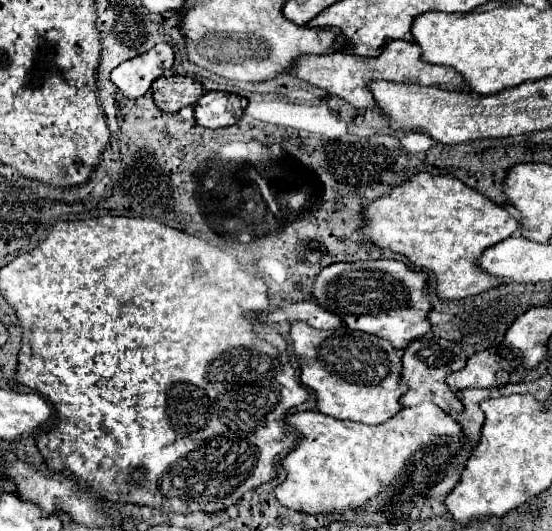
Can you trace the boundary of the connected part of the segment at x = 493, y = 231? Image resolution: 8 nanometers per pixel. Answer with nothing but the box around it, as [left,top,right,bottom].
[362,172,520,300]

